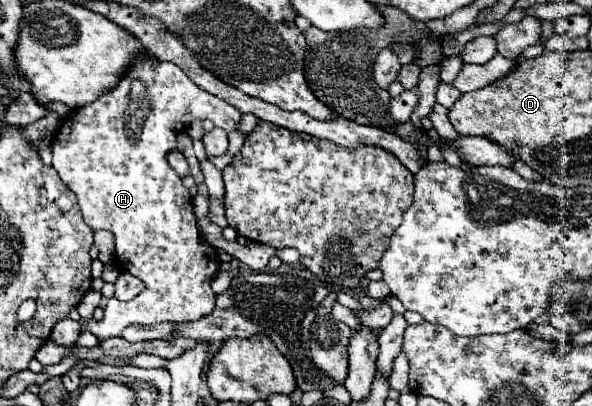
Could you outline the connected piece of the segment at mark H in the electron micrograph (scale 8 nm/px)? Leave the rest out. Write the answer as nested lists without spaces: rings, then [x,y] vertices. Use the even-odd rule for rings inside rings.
[[[138,53],[116,87],[104,91],[94,103],[76,109],[72,113],[72,123],[66,125],[66,129],[60,129],[52,149],[60,179],[70,191],[76,193],[84,221],[90,225],[90,229],[108,229],[116,235],[118,263],[146,283],[140,297],[134,297],[132,301],[118,301],[116,297],[108,299],[102,319],[80,319],[82,329],[88,329],[100,341],[104,341],[110,337],[120,337],[122,331],[132,323],[188,323],[208,317],[214,311],[216,295],[210,287],[210,279],[216,275],[220,259],[216,249],[200,235],[196,215],[192,211],[192,197],[182,185],[182,179],[168,165],[166,157],[176,149],[176,135],[190,125],[190,119],[210,119],[215,127],[230,133],[238,129],[240,117],[242,113],[234,105],[228,105],[224,99],[200,89],[176,63],[160,61],[148,53]],[[82,119],[88,119],[88,127],[76,123]],[[64,141],[72,143],[72,147],[64,147]]]

